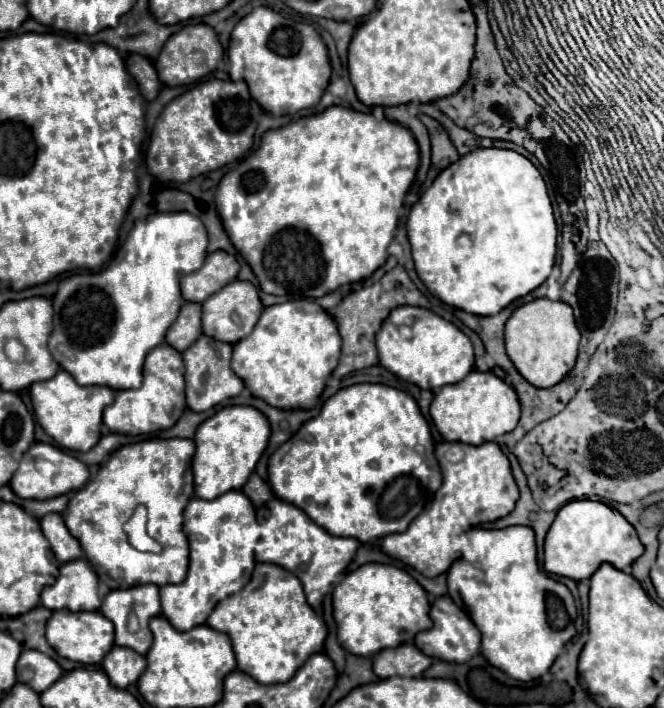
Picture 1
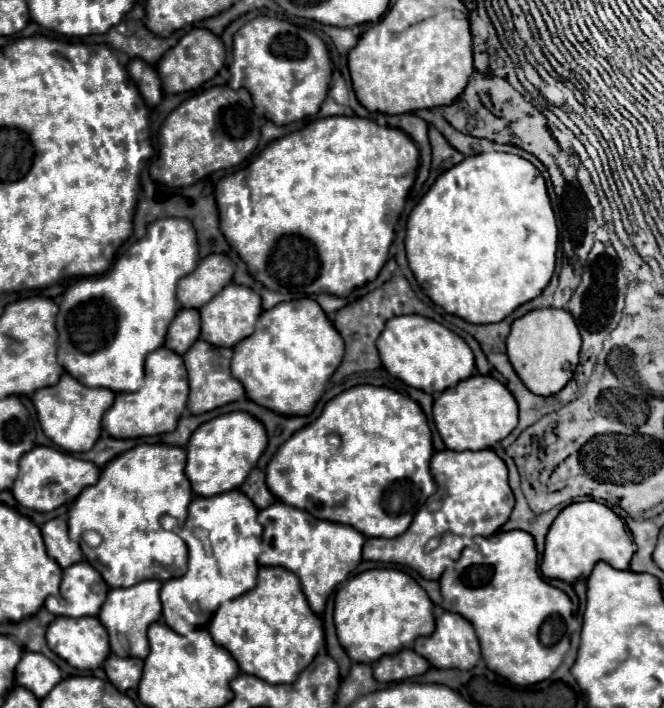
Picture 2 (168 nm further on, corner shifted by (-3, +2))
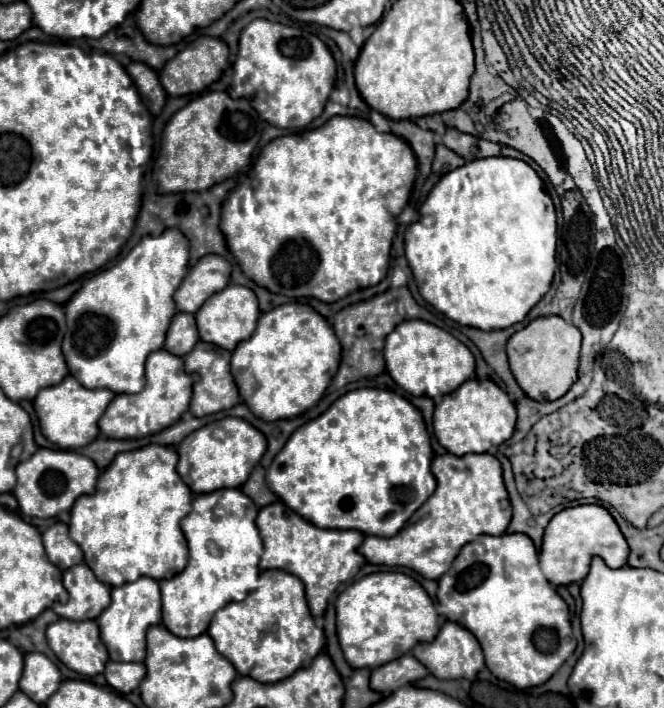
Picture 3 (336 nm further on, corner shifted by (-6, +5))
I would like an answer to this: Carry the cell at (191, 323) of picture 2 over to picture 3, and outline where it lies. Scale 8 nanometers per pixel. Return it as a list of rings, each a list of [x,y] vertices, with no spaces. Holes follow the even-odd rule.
[[[177,312],[171,322],[171,328],[167,330],[165,350],[175,356],[185,356],[187,352],[191,352],[191,348],[197,344],[197,340],[199,340],[199,334],[195,328],[195,316]]]

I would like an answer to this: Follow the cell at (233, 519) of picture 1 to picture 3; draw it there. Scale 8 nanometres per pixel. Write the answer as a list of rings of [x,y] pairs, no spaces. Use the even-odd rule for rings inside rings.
[[[235,488],[199,494],[193,510],[181,520],[181,530],[189,544],[187,568],[171,580],[159,581],[162,625],[179,638],[195,638],[209,628],[211,614],[229,602],[245,600],[259,584],[259,558],[263,542],[255,526],[257,506]]]

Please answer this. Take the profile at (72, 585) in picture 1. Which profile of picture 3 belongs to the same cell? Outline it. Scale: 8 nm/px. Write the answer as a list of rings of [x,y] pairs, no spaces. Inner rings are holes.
[[[77,564],[63,574],[63,586],[69,592],[67,604],[55,608],[55,614],[67,620],[95,620],[111,602],[111,588],[95,580],[85,564]]]

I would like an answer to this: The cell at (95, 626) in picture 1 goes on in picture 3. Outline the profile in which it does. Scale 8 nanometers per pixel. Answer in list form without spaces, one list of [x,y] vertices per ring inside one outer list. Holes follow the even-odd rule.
[[[57,620],[47,628],[47,642],[55,656],[81,676],[95,676],[109,660],[95,620]]]

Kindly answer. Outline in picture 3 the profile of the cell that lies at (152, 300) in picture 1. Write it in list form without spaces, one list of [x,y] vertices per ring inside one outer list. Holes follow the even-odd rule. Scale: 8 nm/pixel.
[[[167,228],[161,236],[145,236],[115,266],[87,278],[81,290],[67,302],[67,336],[63,338],[63,356],[71,376],[85,388],[107,388],[115,394],[135,394],[145,386],[145,360],[151,352],[161,350],[167,328],[175,314],[173,294],[179,288],[189,262],[189,242],[177,228]]]

